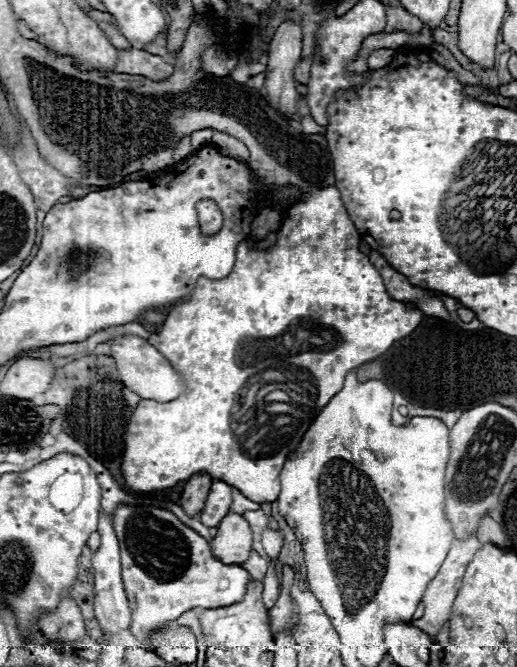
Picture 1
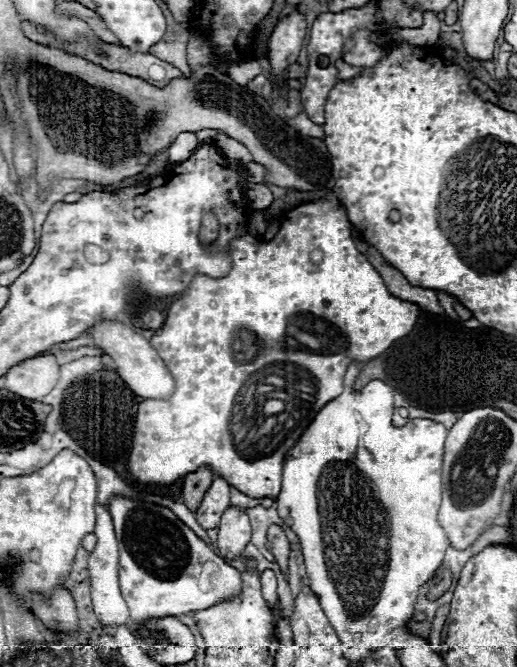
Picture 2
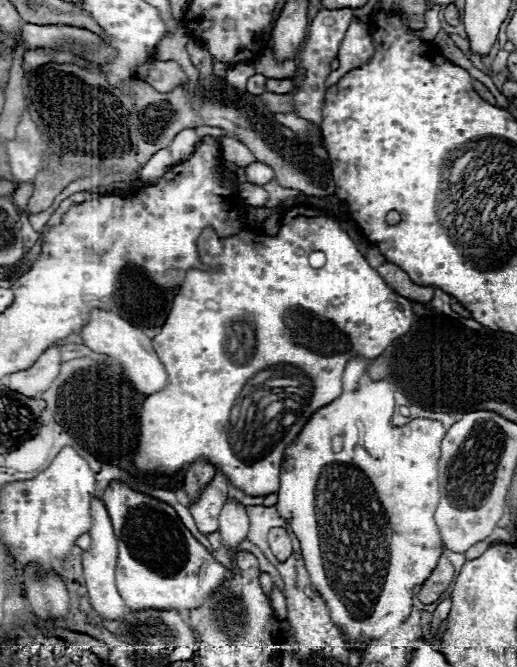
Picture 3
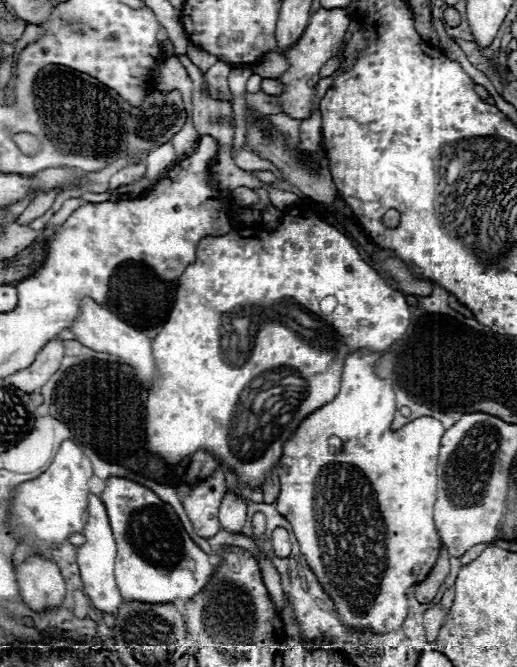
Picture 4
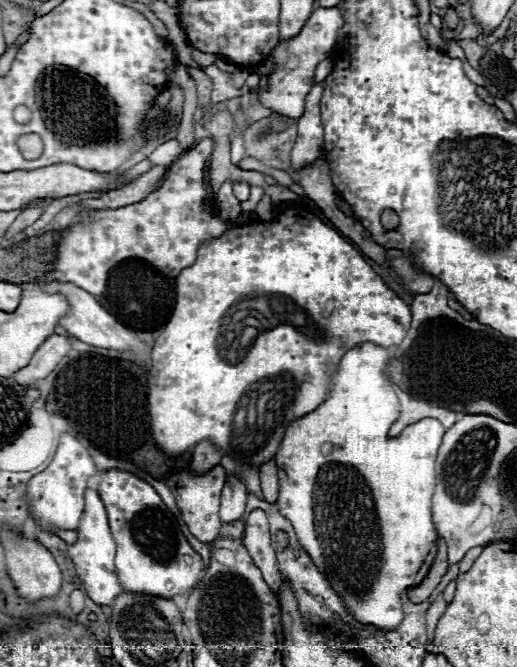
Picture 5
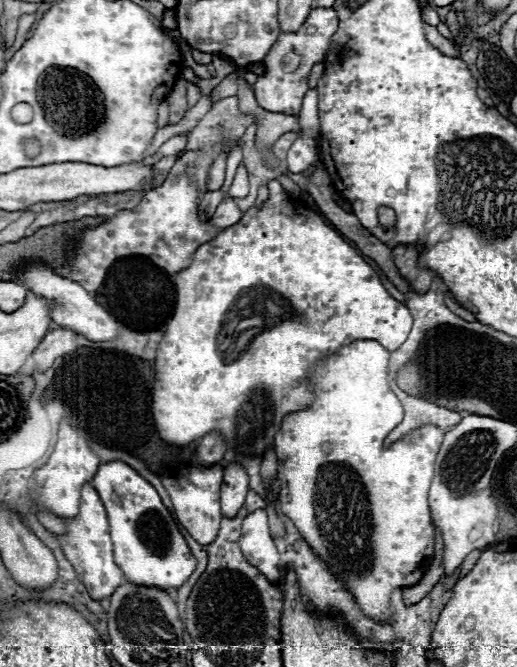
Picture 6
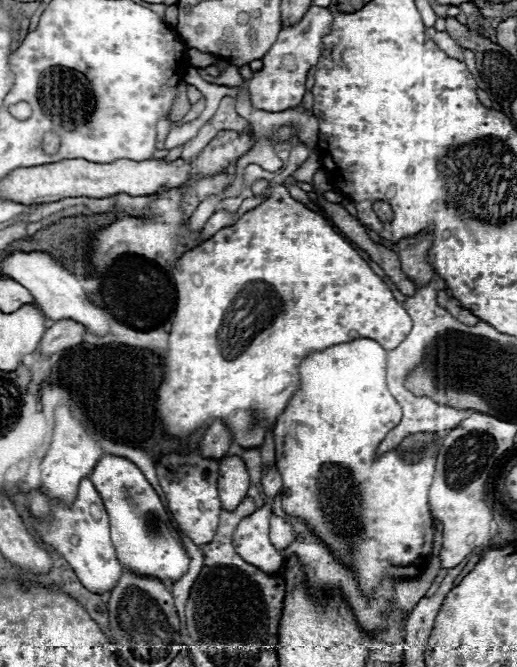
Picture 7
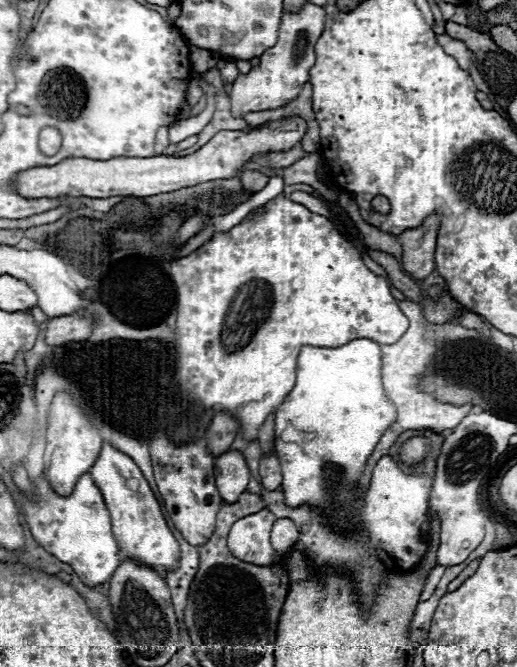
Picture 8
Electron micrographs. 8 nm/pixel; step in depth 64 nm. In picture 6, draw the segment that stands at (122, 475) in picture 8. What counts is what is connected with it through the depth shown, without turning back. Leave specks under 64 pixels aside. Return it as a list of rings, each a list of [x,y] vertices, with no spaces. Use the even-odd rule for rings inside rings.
[[[104,462],[104,464],[100,464],[98,472],[92,478],[92,486],[98,490],[104,506],[106,506],[112,542],[114,542],[114,558],[116,558],[116,564],[124,572],[124,580],[134,582],[134,584],[144,584],[144,586],[158,586],[162,590],[180,588],[190,578],[190,574],[194,572],[196,558],[190,554],[186,540],[182,538],[182,534],[180,534],[174,518],[170,516],[170,512],[164,508],[154,486],[148,484],[134,468],[130,468],[124,462]]]

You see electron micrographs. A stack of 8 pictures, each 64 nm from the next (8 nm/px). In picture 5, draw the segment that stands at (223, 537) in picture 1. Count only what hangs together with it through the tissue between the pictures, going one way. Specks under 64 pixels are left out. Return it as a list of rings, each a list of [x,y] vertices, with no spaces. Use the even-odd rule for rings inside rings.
[[[228,476],[226,486],[222,490],[222,504],[220,504],[220,518],[222,522],[236,522],[244,514],[246,506],[246,484],[240,476]]]

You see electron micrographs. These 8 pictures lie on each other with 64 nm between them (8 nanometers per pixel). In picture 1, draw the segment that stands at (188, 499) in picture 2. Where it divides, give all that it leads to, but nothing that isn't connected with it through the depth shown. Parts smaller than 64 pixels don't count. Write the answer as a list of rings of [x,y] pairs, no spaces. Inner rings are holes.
[[[194,474],[190,480],[186,480],[180,502],[188,516],[196,516],[202,510],[210,486],[212,486],[212,478],[208,474]]]

